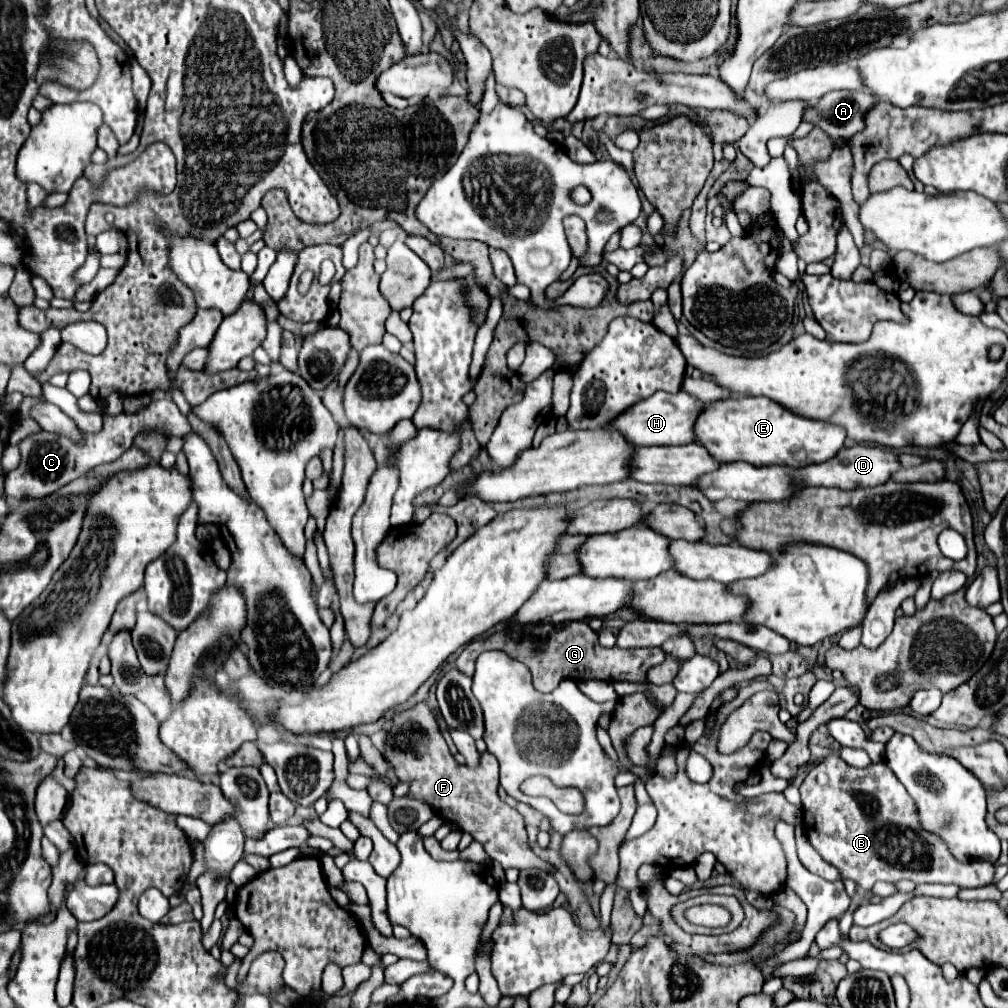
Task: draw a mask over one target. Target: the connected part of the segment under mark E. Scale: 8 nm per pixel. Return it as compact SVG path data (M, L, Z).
M728 397L704 405L704 413L696 419L696 443L704 445L720 463L746 461L756 467L784 465L806 467L834 457L846 441L846 431L838 425L804 419L794 415L768 397Z

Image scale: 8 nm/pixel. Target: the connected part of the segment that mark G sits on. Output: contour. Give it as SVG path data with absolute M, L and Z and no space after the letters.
M570 621L564 625L536 625L536 627L514 627L512 631L500 631L490 635L488 639L474 639L454 661L456 669L464 675L472 677L474 661L482 651L500 649L510 657L522 661L534 679L534 687L542 693L550 693L562 679L578 677L586 679L602 679L602 681L632 681L644 683L646 671L666 659L666 653L660 647L644 647L644 649L606 649L598 643L596 631L586 621Z

